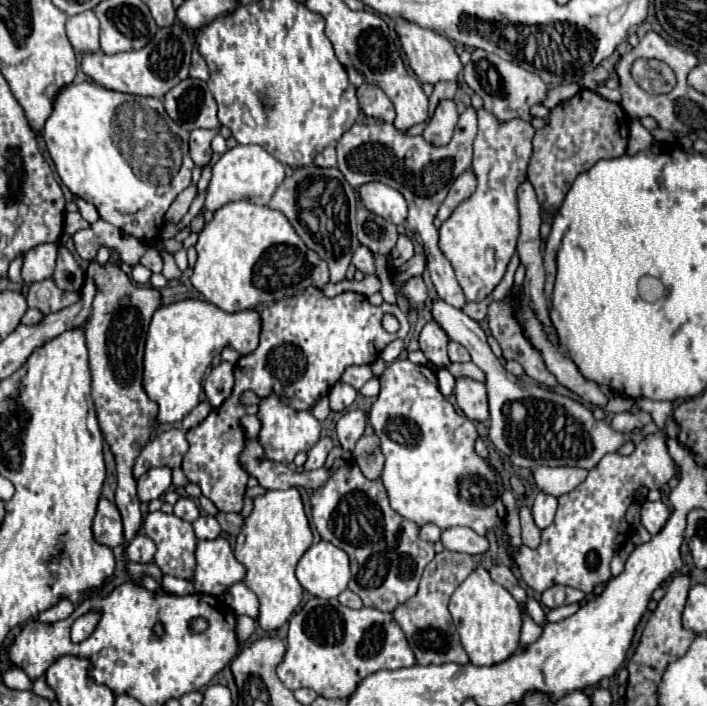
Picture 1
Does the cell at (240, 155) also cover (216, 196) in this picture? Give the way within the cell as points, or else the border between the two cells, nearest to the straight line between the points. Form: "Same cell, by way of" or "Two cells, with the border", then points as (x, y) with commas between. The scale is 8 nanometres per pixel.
Same cell, by way of (219, 170)

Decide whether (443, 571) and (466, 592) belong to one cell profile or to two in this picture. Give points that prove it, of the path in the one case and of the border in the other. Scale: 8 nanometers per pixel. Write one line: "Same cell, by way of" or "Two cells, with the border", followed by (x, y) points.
Two cells, with the border (463, 647), (459, 633), (455, 628), (455, 624), (453, 624), (448, 605), (457, 586), (465, 581), (465, 578), (473, 572), (478, 564)

